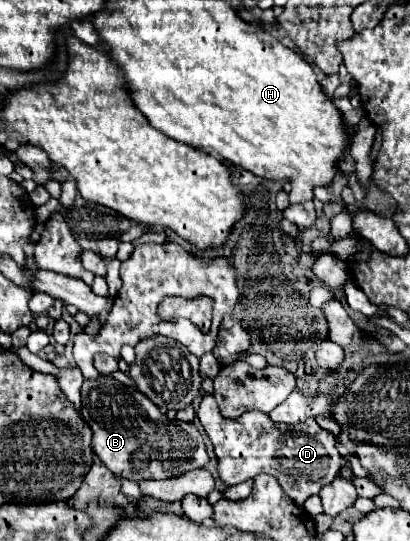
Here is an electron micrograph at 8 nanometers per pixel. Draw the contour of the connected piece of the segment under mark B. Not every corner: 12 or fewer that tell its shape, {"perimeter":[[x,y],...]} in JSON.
{"perimeter":[[110,376],[84,380],[80,416],[118,478],[208,464],[198,430]]}

